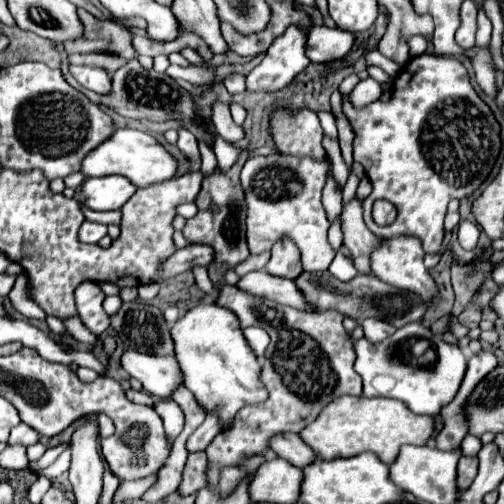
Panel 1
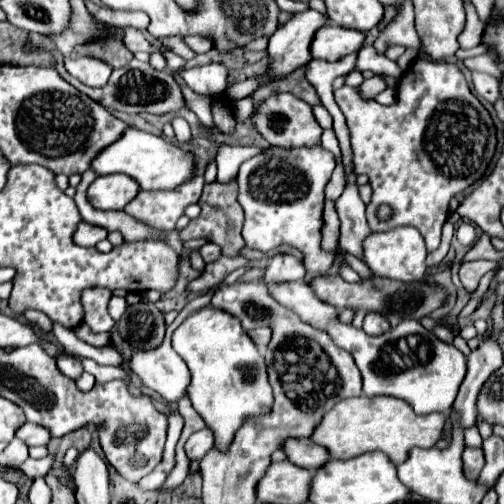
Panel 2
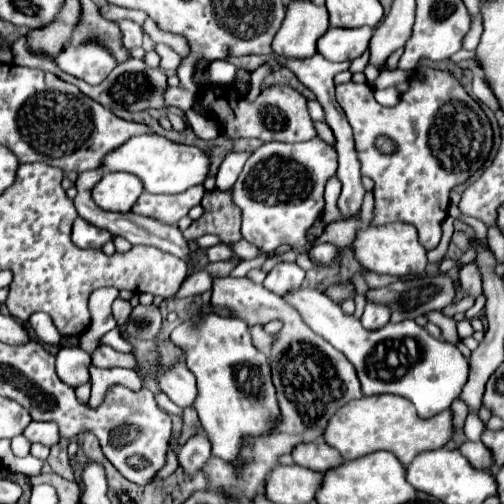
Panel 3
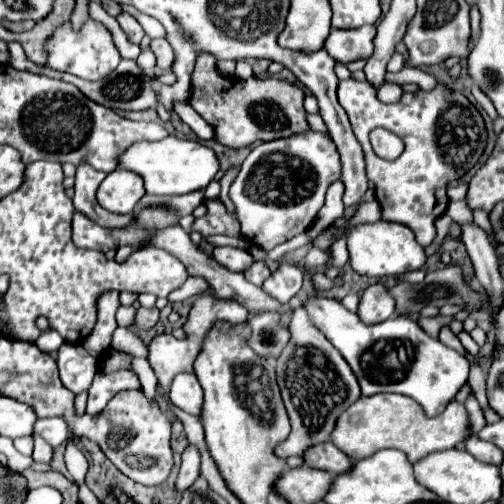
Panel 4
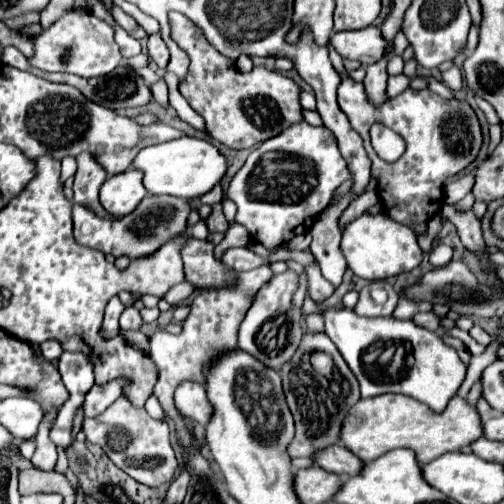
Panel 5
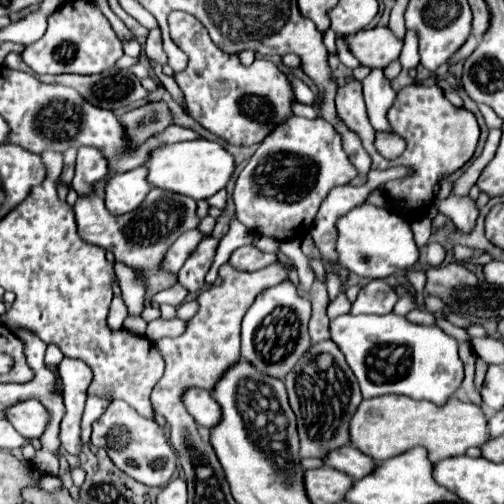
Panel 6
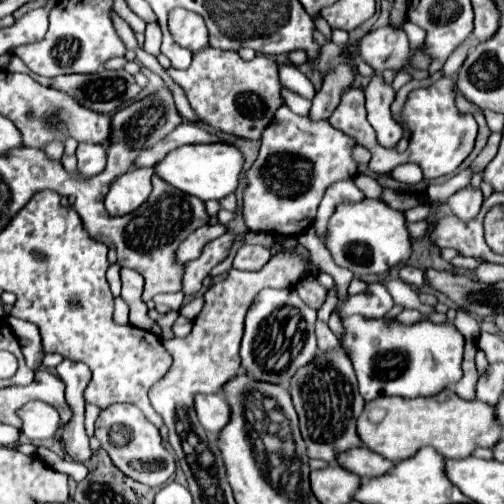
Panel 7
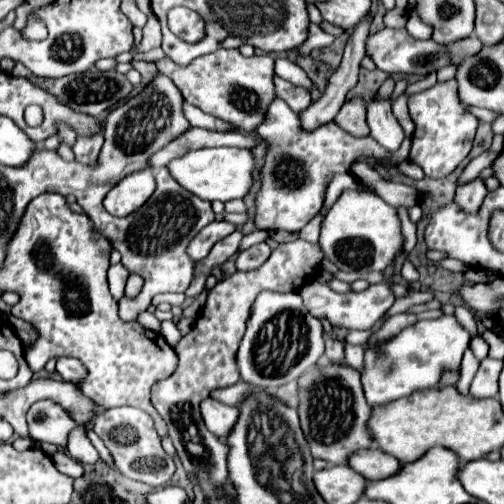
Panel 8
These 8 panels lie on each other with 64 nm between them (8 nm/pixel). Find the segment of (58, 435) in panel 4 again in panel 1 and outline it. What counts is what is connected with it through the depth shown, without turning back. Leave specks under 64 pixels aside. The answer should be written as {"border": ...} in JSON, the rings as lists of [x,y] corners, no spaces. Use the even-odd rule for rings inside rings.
{"border":[[[18,424],[16,428],[12,428],[12,432],[10,432],[10,438],[8,438],[8,446],[14,446],[14,444],[22,444],[22,446],[30,446],[30,444],[34,444],[34,442],[38,442],[38,434],[30,428],[30,426],[26,426],[26,424]]]}

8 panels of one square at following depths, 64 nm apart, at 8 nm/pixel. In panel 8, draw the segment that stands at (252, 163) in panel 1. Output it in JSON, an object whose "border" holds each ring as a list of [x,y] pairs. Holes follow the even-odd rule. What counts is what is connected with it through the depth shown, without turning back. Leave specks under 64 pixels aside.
{"border":[[[280,98],[270,104],[268,116],[264,124],[256,128],[256,134],[264,138],[268,150],[264,154],[264,164],[258,172],[260,188],[254,196],[254,224],[258,230],[268,232],[300,232],[320,212],[326,188],[336,174],[350,172],[352,164],[360,158],[380,158],[388,154],[388,150],[378,146],[372,136],[356,138],[340,130],[334,122],[322,124],[312,132],[304,132],[304,128],[300,128],[298,114],[292,112],[288,104]]]}

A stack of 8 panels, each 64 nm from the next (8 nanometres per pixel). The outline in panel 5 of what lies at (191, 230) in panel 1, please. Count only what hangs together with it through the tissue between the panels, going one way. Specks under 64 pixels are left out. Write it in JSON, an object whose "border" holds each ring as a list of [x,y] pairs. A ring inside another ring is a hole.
{"border":[[[214,204],[214,206],[212,206],[212,212],[210,212],[210,216],[208,216],[204,222],[206,222],[210,234],[214,234],[214,232],[222,232],[222,234],[226,234],[228,228],[230,228],[230,222],[224,218],[224,214],[222,214],[222,206],[220,206],[220,204]]]}

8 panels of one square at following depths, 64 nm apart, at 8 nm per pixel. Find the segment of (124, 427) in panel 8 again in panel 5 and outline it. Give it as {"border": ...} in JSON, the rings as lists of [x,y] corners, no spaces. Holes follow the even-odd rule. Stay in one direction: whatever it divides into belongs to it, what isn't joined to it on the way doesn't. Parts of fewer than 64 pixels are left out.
{"border":[[[120,396],[112,406],[108,406],[98,416],[98,420],[84,418],[82,430],[84,430],[88,442],[98,444],[120,470],[124,470],[128,476],[132,476],[140,484],[160,486],[160,484],[166,484],[172,480],[178,462],[176,462],[174,450],[170,444],[168,422],[164,418],[154,420],[152,416],[148,416],[148,412],[144,408],[136,408],[134,404],[130,404],[130,400],[126,396]]]}

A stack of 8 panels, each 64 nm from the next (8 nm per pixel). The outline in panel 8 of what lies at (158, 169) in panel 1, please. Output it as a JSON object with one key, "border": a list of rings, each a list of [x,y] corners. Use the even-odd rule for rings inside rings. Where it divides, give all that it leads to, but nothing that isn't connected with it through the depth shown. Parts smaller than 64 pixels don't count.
{"border":[[[200,148],[200,150],[188,150],[184,156],[172,160],[168,164],[168,172],[172,178],[178,180],[182,188],[196,194],[202,200],[232,200],[232,198],[244,198],[252,184],[252,166],[254,156],[250,150],[242,148]]]}

